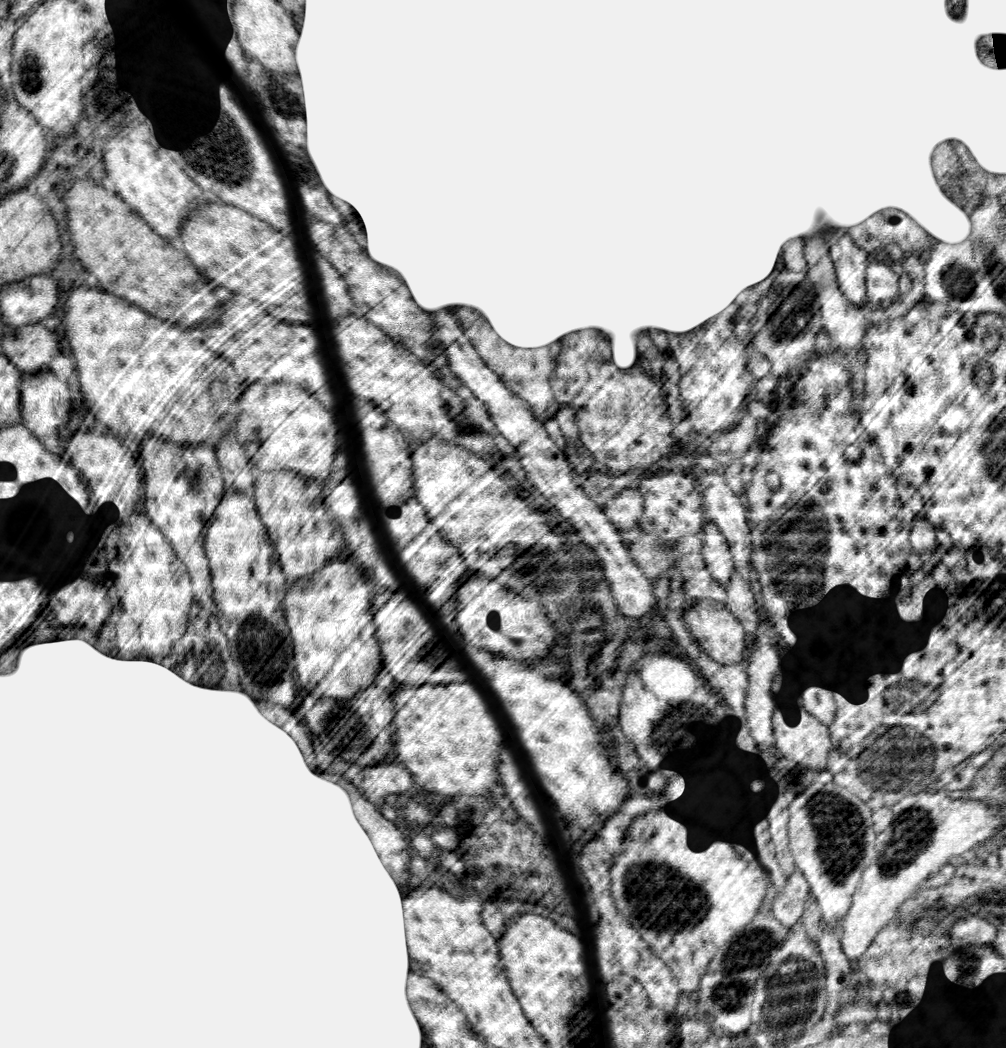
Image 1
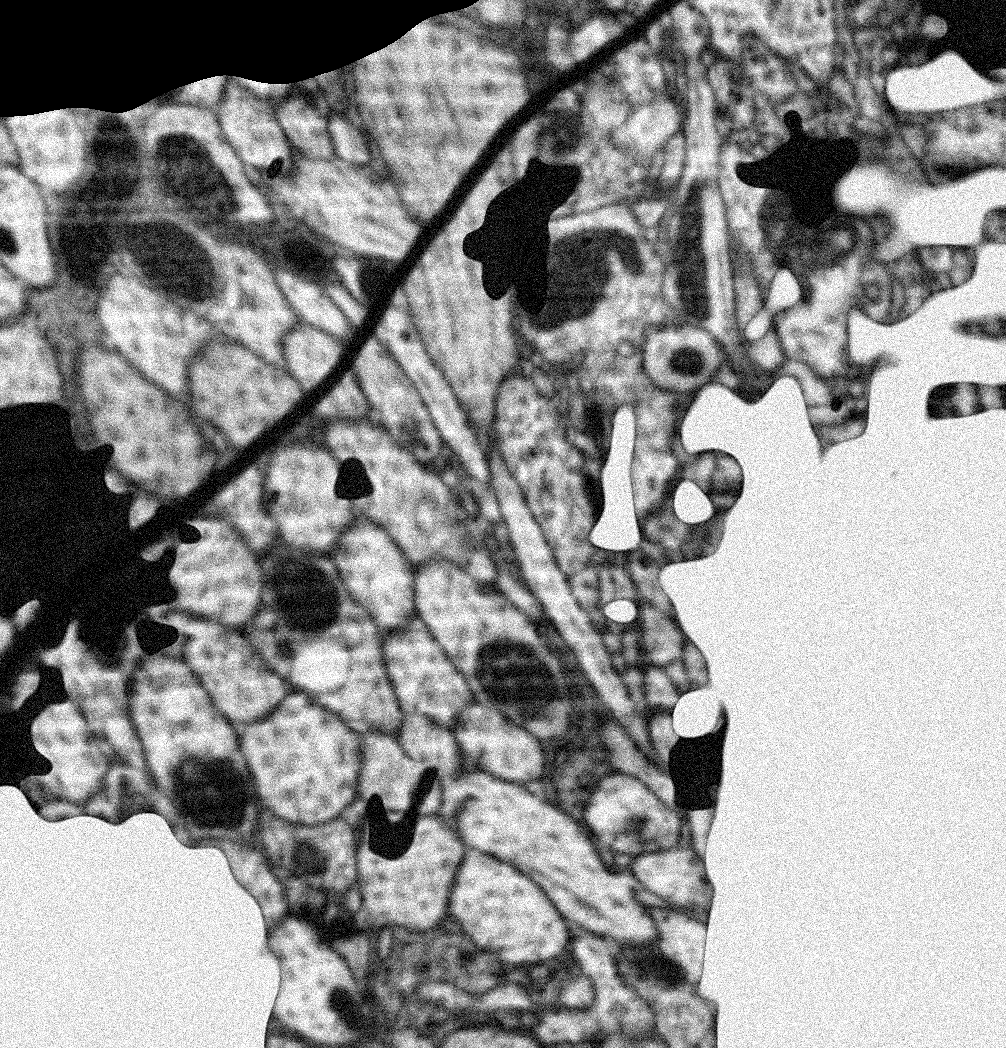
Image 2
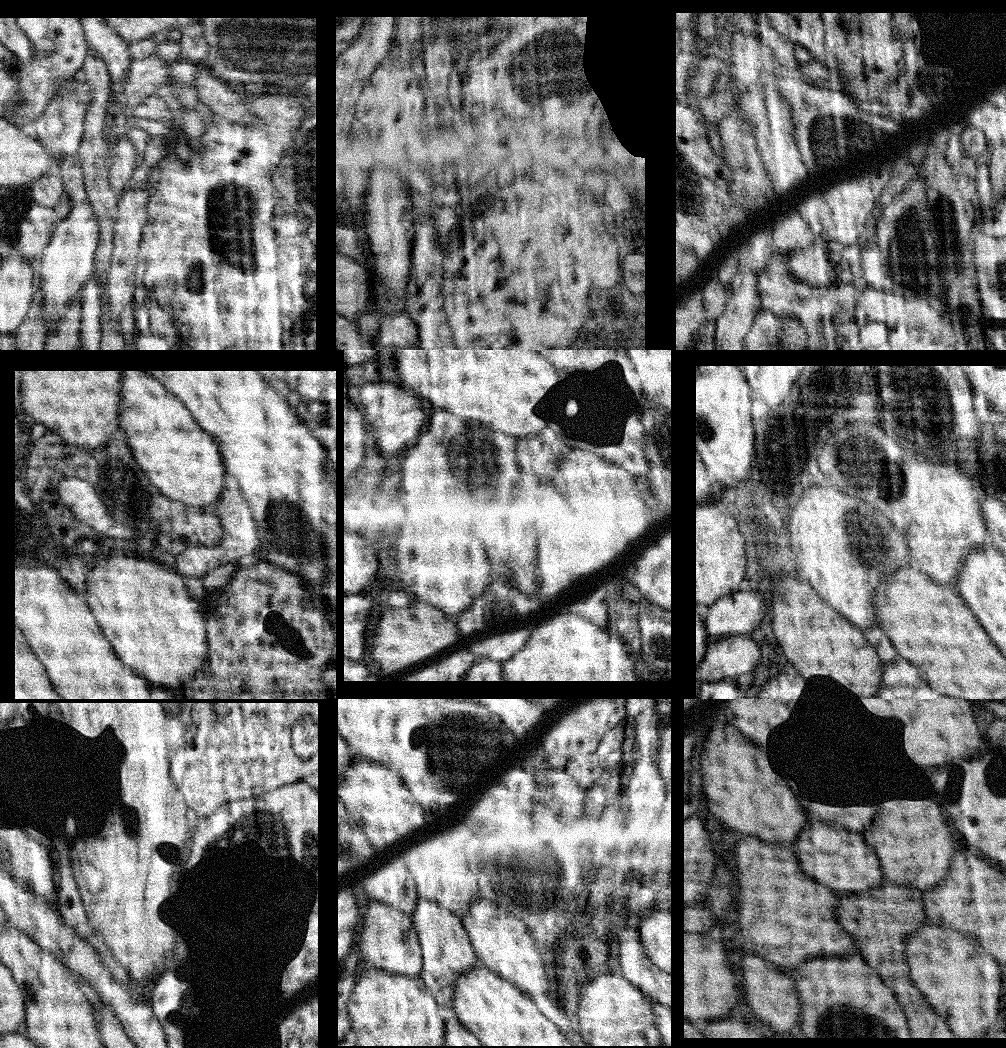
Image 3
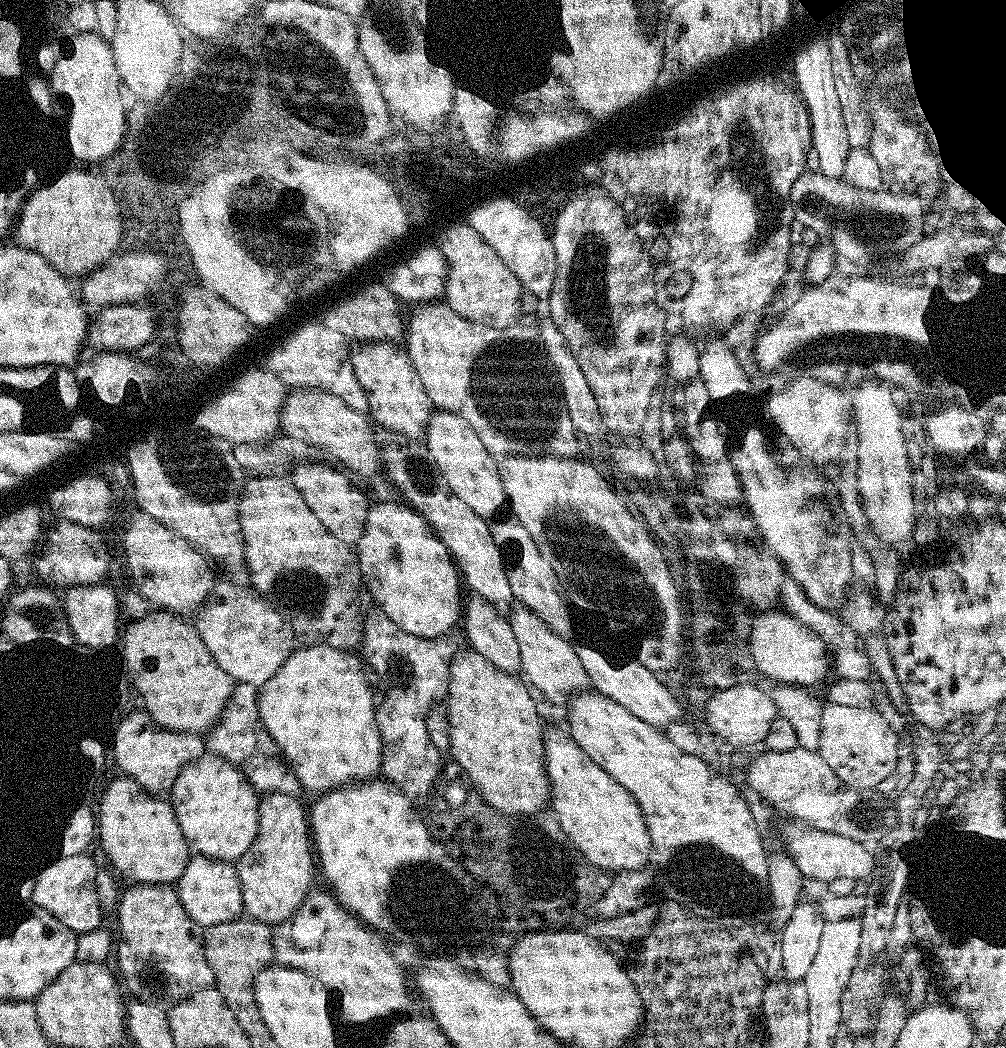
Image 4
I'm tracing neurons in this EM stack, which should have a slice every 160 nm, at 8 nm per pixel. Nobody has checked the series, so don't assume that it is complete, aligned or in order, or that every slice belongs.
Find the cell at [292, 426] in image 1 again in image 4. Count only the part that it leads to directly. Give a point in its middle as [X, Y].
[317, 417]

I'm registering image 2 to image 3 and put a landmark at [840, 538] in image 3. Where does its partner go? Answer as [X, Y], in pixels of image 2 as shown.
[173, 333]

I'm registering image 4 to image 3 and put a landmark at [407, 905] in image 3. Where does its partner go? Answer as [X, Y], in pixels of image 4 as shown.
[487, 586]

